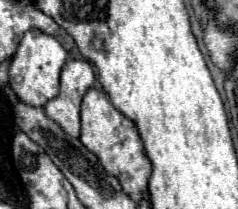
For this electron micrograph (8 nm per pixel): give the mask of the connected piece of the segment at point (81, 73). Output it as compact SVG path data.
M70 59L60 75L60 95L50 99L44 105L44 111L50 119L70 135L80 135L80 103L84 93L94 83L94 71L84 59Z

